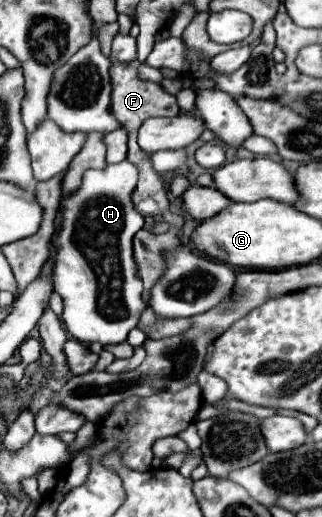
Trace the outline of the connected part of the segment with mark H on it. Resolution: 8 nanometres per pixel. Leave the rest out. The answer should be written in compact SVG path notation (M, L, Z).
M122 161L116 165L106 165L104 169L96 171L90 169L84 173L80 189L62 199L62 215L64 223L56 237L56 267L54 267L54 291L60 293L64 299L64 313L62 321L66 331L74 339L94 339L100 345L118 345L124 343L128 333L138 325L138 317L146 307L142 299L142 279L138 277L138 265L132 255L132 237L136 231L144 227L144 217L134 211L132 205L132 191L136 189L138 169L130 161Z

